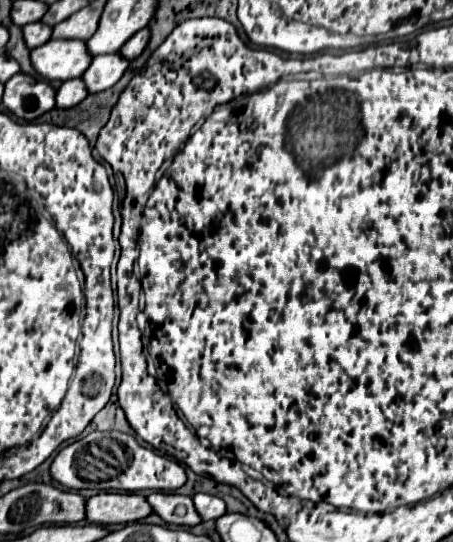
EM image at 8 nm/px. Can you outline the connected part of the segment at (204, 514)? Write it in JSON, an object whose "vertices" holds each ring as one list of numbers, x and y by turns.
{"vertices":[[195,494,193,502,195,502,195,508,203,520,217,520,225,514,225,502,217,496]]}

